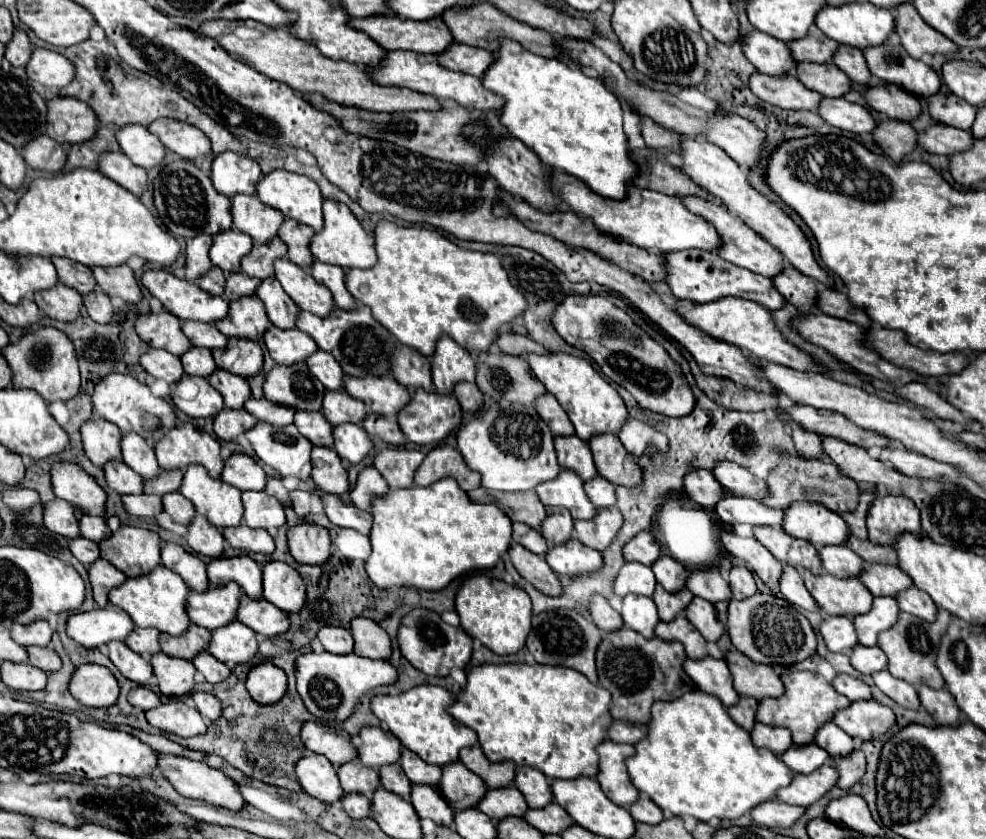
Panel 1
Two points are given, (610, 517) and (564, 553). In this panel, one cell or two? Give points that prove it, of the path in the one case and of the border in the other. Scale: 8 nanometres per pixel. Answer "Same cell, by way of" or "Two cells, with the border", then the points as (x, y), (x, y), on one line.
Two cells, with the border (573, 537), (578, 538), (582, 544), (586, 544), (586, 546), (601, 552)

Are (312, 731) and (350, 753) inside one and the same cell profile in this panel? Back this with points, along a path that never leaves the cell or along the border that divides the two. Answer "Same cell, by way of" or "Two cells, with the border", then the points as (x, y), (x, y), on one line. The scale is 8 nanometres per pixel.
Same cell, by way of (322, 744)

